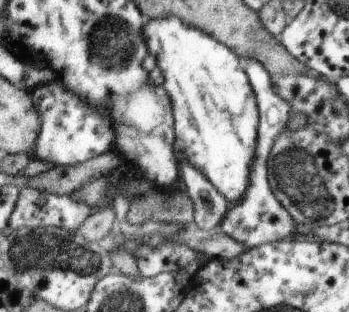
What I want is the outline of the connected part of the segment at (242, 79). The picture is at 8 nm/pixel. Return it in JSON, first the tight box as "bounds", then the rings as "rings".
{"bounds":[142,16,259,202],"rings":[[[179,16],[146,18],[142,32],[149,54],[156,56],[157,67],[165,78],[162,86],[172,102],[178,157],[186,158],[196,170],[205,173],[228,202],[240,202],[250,186],[259,110],[236,52],[207,32],[184,24]]]}

